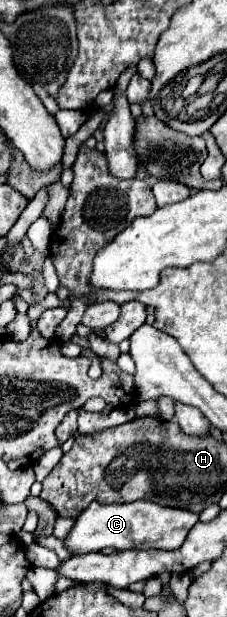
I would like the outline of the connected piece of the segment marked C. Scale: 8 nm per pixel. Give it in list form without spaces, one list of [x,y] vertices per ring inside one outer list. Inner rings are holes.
[[[137,500],[129,504],[99,504],[91,502],[77,518],[71,528],[71,532],[65,536],[63,544],[73,554],[89,554],[89,552],[101,552],[105,548],[113,550],[175,550],[183,544],[185,536],[197,524],[199,516],[181,510],[181,508],[167,508],[159,506],[149,500]]]

